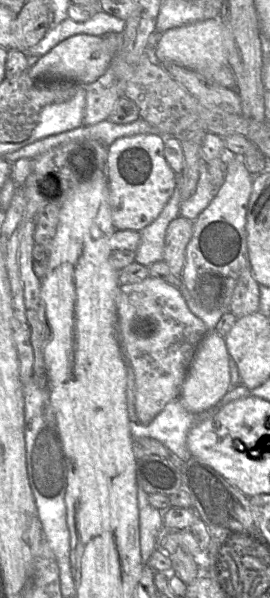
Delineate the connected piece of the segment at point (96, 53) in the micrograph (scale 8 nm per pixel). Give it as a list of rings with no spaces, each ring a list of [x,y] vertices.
[[[108,33],[101,36],[74,35],[38,58],[36,63],[28,68],[29,75],[33,79],[63,79],[81,86],[89,85],[104,74],[122,41],[122,33]]]

